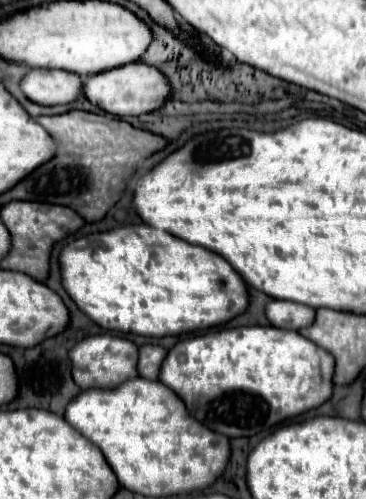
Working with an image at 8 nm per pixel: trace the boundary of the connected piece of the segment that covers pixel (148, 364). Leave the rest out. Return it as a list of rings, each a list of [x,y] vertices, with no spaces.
[[[140,346],[140,362],[138,362],[138,372],[142,378],[148,378],[148,380],[158,380],[158,374],[160,374],[160,366],[166,358],[168,350],[162,348],[162,346]]]

